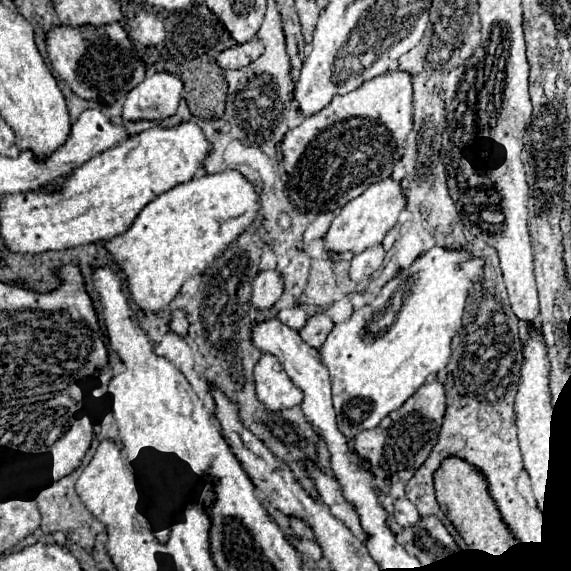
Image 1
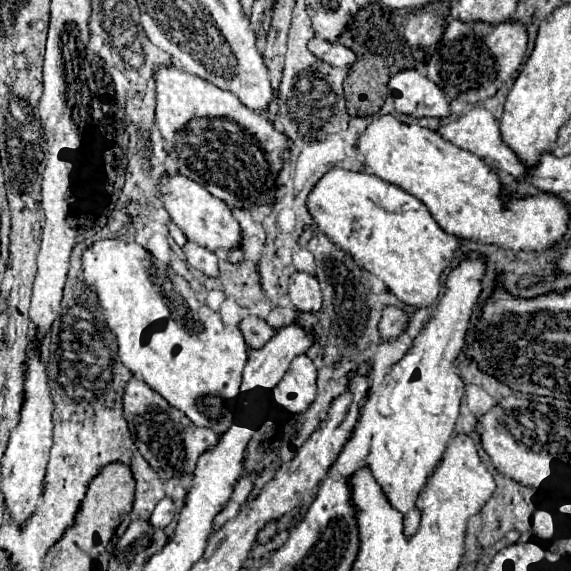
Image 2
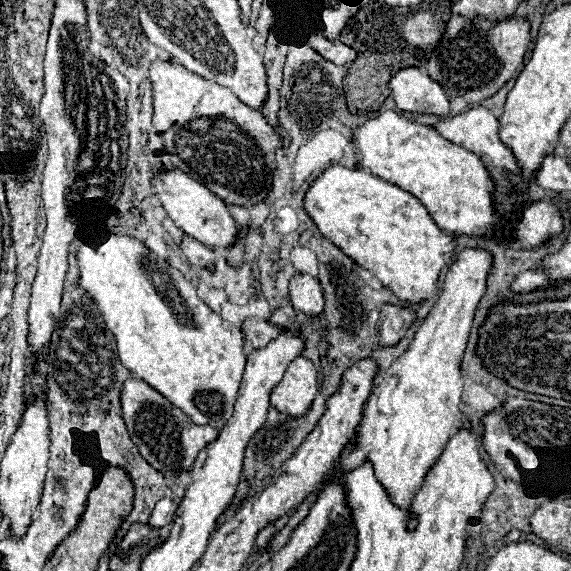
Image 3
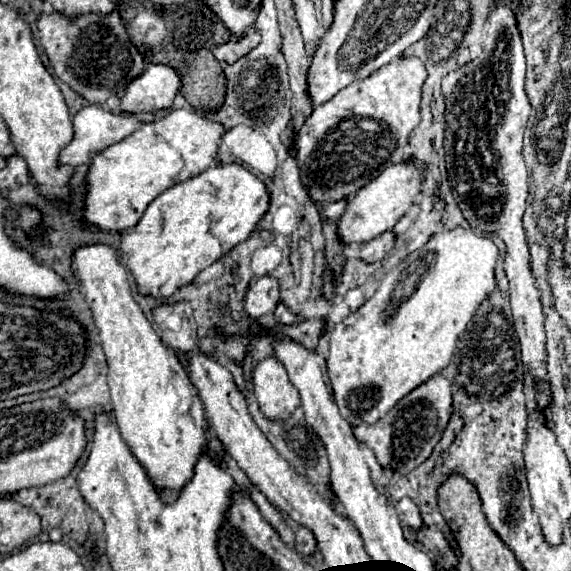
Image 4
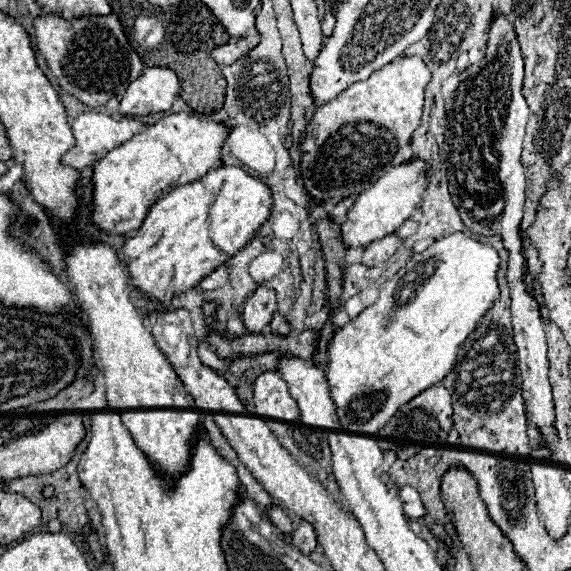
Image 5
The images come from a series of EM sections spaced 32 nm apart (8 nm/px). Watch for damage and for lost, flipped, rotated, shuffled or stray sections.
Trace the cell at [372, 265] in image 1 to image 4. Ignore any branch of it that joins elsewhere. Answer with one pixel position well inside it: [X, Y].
[373, 252]

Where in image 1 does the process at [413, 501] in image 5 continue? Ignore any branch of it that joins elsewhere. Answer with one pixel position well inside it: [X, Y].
[406, 515]

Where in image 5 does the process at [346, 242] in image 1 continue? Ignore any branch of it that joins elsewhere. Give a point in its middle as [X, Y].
[374, 214]

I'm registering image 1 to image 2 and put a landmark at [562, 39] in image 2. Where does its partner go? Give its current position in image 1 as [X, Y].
[8, 39]

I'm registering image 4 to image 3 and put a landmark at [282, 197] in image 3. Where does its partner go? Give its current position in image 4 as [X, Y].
[288, 197]

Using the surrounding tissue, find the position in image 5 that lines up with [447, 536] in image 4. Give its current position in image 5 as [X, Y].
[448, 524]

